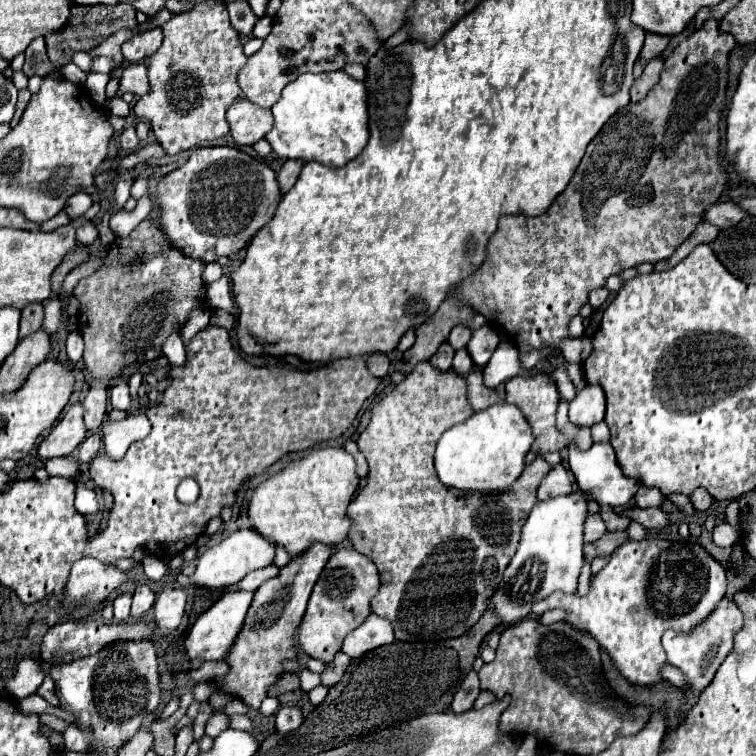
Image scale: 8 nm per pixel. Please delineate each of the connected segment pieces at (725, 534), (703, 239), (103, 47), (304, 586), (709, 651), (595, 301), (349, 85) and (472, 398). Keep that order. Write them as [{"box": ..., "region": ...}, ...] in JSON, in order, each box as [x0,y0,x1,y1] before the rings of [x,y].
[{"box":[714,522,736,546],"region":[[[720,522],[714,528],[714,544],[716,546],[732,546],[736,540],[736,532],[732,530],[732,526],[728,522]]]},{"box":[654,222,720,272],"region":[[[700,222],[700,224],[696,226],[696,230],[692,232],[692,236],[690,236],[688,240],[684,240],[684,244],[680,244],[680,248],[676,248],[676,252],[674,252],[668,260],[662,260],[662,262],[656,262],[656,264],[654,264],[654,270],[660,272],[660,270],[670,270],[670,268],[674,268],[674,266],[676,266],[680,260],[684,260],[696,246],[712,242],[712,240],[718,236],[718,232],[720,232],[720,230],[718,230],[716,226],[706,224],[706,222]]]},{"box":[90,28,136,78],"region":[[[122,28],[122,30],[118,30],[118,32],[114,32],[112,36],[108,36],[104,42],[100,42],[96,48],[90,50],[90,56],[106,56],[106,58],[114,60],[116,68],[114,68],[114,72],[110,72],[110,78],[116,78],[116,70],[124,64],[120,46],[122,46],[130,36],[134,36],[134,34],[136,34],[136,30]]]},{"box":[216,542,334,708],"region":[[[314,542],[306,552],[294,556],[284,568],[280,568],[276,578],[266,580],[256,590],[242,632],[226,658],[230,664],[230,674],[216,678],[224,692],[244,700],[252,708],[260,706],[266,698],[266,688],[284,672],[280,662],[286,658],[296,658],[296,628],[304,616],[310,592],[332,552],[334,548],[330,544]]]},{"box":[662,598,742,692],"region":[[[722,598],[718,608],[708,616],[708,620],[704,624],[700,624],[698,628],[694,628],[692,632],[676,634],[672,630],[666,630],[662,636],[662,646],[668,654],[668,662],[684,672],[684,676],[692,684],[692,690],[702,692],[712,682],[722,660],[730,654],[732,640],[740,628],[742,628],[742,614],[740,614],[738,606],[734,604],[734,600]]]},{"box":[588,288,610,308],"region":[[[596,288],[596,290],[592,290],[592,292],[590,292],[590,298],[588,298],[590,306],[592,306],[592,308],[600,308],[600,306],[606,302],[608,294],[610,294],[610,292],[608,292],[606,288]]]},{"box":[266,72,368,166],"region":[[[346,72],[300,74],[288,84],[280,100],[272,106],[274,126],[266,134],[272,150],[288,160],[316,160],[324,166],[344,166],[356,158],[368,142],[366,88]]]},{"box":[466,368,500,410],"region":[[[474,368],[468,376],[466,376],[466,386],[468,386],[468,402],[474,410],[484,410],[490,404],[500,402],[498,394],[490,388],[484,386],[482,382],[482,372],[478,368]]]}]

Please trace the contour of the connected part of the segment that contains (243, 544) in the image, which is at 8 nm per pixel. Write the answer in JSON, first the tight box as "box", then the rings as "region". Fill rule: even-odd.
{"box":[176,528,274,588],"region":[[[242,528],[234,534],[230,534],[228,538],[224,538],[220,544],[204,550],[198,558],[198,566],[196,566],[194,574],[185,576],[179,573],[176,580],[182,586],[194,584],[194,586],[202,586],[202,588],[226,588],[226,586],[232,586],[238,580],[242,580],[248,572],[272,564],[272,558],[274,558],[274,546],[266,538],[262,538],[256,530]]]}

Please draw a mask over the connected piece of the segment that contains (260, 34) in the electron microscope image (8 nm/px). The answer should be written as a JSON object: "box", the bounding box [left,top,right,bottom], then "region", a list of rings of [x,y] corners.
{"box":[252,16,273,38],"region":[[[264,16],[256,22],[254,30],[252,30],[252,36],[256,38],[266,38],[270,34],[273,24],[273,18],[270,16]]]}

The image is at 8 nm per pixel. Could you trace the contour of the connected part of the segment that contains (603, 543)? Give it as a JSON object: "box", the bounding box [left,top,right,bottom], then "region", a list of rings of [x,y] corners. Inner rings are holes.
{"box":[584,530,628,560],"region":[[[616,530],[616,532],[606,532],[600,540],[592,542],[592,544],[584,544],[584,554],[588,560],[596,558],[596,556],[604,556],[608,558],[620,544],[624,544],[628,540],[626,530]]]}

